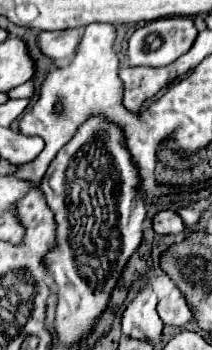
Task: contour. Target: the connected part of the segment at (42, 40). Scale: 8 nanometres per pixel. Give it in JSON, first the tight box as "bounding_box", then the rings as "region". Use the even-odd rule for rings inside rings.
{"bounding_box":[36,30,80,62],"region":[[[60,30],[60,32],[38,32],[36,46],[44,56],[58,62],[74,56],[74,48],[78,46],[80,34],[78,30]]]}

